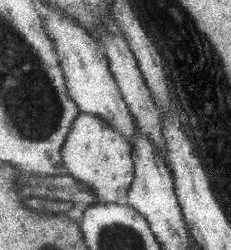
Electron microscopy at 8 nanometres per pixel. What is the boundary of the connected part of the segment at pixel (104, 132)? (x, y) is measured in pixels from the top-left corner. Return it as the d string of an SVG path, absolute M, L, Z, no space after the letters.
M81 112L64 143L62 161L68 175L94 190L98 198L97 204L116 203L129 206L128 194L137 178L133 147L126 137L114 130L111 123L97 115Z

